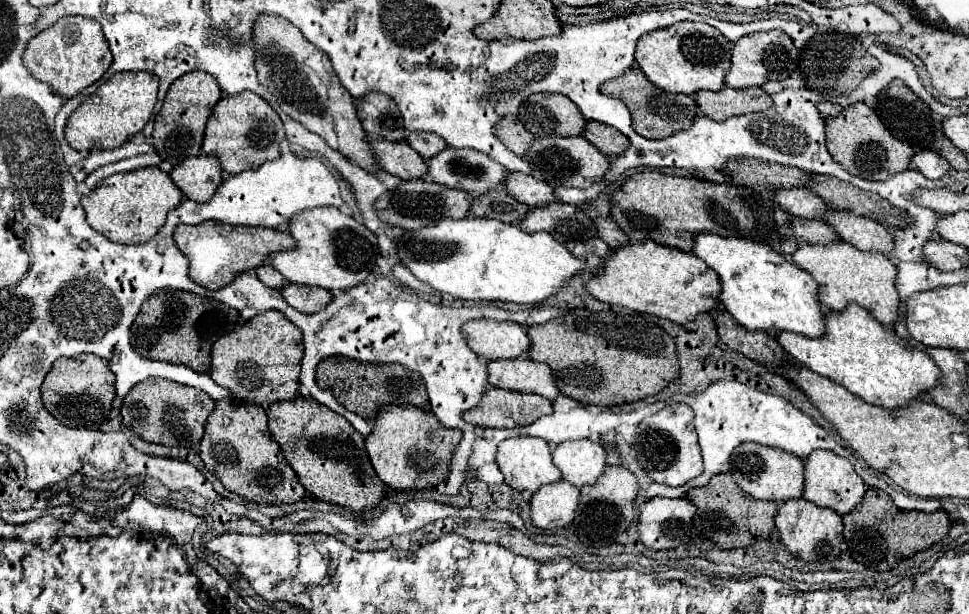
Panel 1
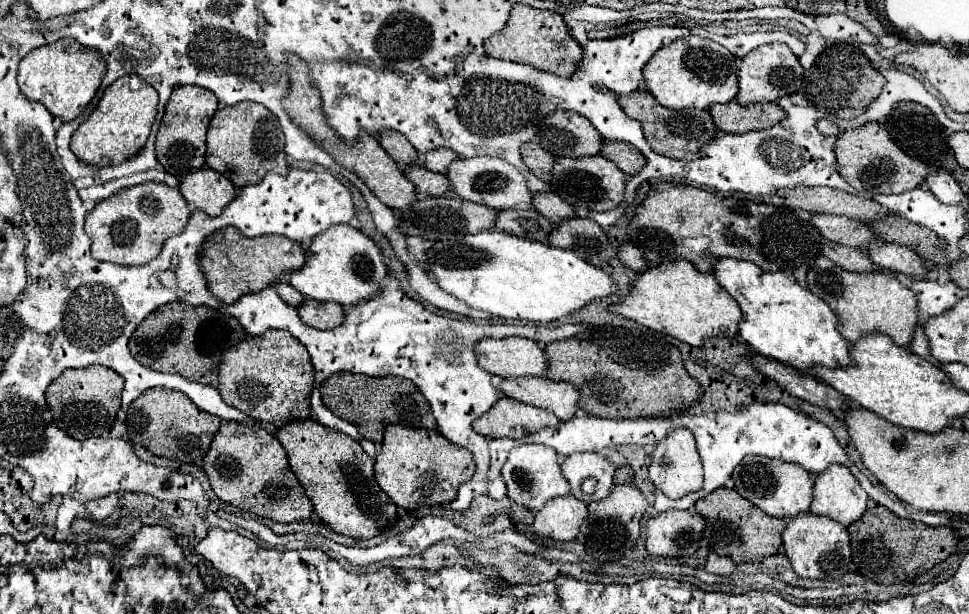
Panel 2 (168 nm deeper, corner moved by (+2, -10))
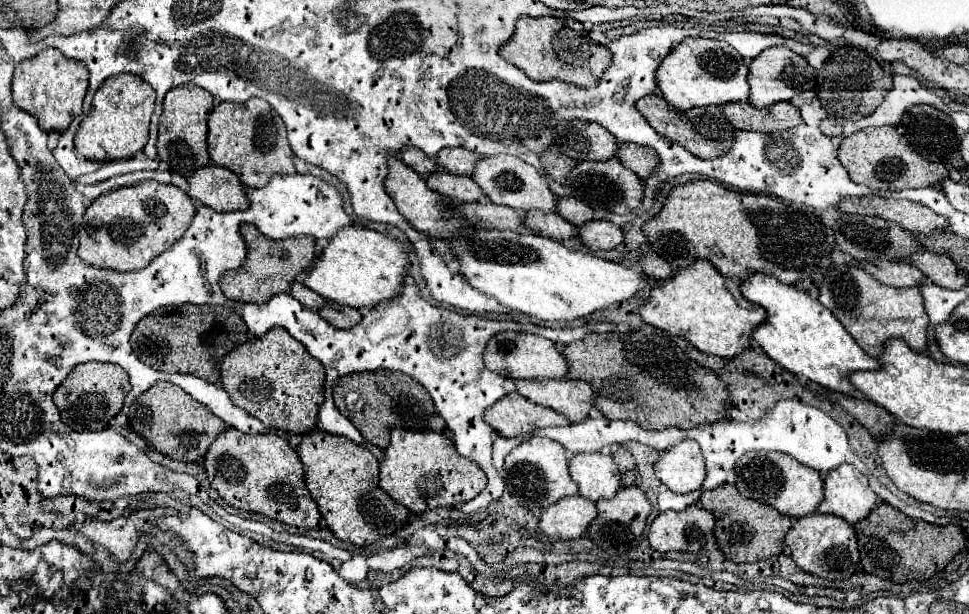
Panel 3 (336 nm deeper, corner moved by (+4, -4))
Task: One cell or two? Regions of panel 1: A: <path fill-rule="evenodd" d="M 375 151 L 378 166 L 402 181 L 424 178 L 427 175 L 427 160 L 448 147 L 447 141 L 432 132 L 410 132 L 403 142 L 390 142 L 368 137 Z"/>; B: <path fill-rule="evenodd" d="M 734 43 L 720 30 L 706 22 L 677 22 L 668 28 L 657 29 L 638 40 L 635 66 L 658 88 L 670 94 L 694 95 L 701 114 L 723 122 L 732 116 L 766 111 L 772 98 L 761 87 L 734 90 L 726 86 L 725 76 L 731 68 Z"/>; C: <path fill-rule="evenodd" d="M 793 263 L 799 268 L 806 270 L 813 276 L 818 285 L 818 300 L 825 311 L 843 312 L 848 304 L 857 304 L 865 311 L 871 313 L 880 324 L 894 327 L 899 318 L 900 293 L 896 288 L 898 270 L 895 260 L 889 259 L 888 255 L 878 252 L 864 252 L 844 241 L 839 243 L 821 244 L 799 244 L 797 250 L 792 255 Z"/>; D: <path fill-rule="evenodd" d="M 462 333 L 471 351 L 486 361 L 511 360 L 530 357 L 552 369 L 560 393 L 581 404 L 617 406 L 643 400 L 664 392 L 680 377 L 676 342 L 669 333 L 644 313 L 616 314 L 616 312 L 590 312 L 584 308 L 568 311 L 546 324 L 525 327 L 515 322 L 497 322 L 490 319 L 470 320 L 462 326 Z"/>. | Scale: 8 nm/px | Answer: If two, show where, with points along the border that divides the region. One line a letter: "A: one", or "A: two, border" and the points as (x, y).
A: two, border (405, 141), (416, 151), (425, 161)
B: two, border (725, 85), (716, 91), (702, 89), (693, 94)
C: one
D: two, border (525, 327), (530, 339), (528, 356)

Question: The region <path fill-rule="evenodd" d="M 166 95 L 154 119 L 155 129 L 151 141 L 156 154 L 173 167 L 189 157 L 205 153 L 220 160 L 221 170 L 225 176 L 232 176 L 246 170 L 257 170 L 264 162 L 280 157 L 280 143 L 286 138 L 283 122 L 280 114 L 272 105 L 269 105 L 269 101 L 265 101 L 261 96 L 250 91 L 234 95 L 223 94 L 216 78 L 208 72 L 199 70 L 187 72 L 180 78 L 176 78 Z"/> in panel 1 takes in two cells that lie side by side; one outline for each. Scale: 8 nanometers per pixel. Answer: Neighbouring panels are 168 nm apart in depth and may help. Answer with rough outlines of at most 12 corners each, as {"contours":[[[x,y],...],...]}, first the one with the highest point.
{"contours":[[[194,70],[176,78],[154,119],[156,154],[175,167],[202,153],[223,93]],[[250,91],[223,94],[202,153],[232,176],[279,158],[280,114]]]}

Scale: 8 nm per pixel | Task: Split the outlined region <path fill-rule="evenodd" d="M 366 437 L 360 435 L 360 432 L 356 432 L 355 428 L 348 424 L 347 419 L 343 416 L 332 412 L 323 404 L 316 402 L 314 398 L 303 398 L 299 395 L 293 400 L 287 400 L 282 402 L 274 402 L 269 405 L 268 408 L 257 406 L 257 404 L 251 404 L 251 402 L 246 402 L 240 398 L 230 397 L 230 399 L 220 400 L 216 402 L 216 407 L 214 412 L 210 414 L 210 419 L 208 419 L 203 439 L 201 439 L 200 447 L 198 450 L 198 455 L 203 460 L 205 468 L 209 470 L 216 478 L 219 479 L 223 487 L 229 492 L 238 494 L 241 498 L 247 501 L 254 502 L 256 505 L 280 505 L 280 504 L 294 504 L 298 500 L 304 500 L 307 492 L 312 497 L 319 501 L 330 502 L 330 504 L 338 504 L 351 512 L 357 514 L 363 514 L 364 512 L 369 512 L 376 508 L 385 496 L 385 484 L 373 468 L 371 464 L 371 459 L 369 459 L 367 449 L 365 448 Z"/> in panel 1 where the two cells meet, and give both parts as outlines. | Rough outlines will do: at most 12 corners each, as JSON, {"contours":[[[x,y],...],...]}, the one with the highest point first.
{"contours":[[[301,395],[266,408],[309,495],[357,514],[384,499],[366,437]],[[216,402],[198,455],[256,505],[306,489],[271,436],[266,408]]]}

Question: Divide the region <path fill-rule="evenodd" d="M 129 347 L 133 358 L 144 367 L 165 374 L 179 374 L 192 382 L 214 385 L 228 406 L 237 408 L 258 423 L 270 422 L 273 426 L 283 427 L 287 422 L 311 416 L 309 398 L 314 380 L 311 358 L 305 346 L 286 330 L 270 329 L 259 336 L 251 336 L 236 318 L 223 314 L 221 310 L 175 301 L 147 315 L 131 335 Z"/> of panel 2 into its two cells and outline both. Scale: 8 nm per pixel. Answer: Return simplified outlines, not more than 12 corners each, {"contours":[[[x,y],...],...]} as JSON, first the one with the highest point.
{"contours":[[[175,301],[131,335],[144,367],[218,385],[233,316]],[[286,330],[222,353],[228,406],[283,427],[310,418],[313,365]]]}

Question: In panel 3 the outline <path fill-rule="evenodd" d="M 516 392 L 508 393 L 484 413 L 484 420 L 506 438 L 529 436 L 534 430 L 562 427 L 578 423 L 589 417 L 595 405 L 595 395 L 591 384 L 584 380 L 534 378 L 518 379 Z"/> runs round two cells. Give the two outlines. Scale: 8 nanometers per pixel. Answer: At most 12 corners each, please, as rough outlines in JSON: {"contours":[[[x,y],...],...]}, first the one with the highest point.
{"contours":[[[518,379],[516,392],[548,406],[570,423],[595,405],[584,380]],[[508,393],[484,413],[506,438],[570,424],[563,414]]]}

